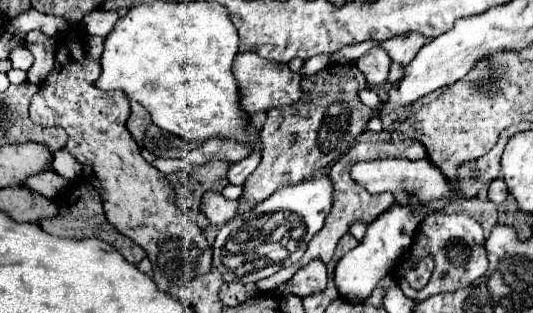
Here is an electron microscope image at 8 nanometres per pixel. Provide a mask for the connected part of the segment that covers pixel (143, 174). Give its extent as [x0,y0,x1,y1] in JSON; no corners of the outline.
[29,36,213,292]

